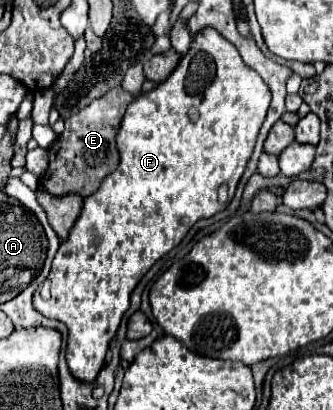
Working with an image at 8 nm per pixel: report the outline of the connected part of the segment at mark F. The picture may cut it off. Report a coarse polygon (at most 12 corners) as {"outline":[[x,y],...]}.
{"outline":[[218,31],[130,103],[38,313],[96,381],[138,281],[222,211],[270,99]]}

